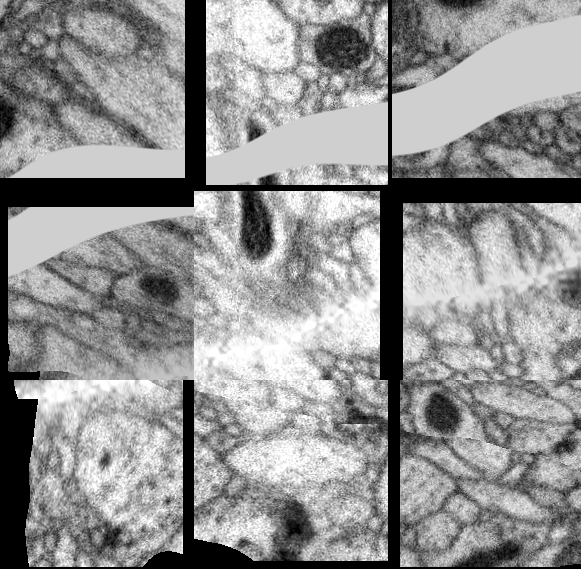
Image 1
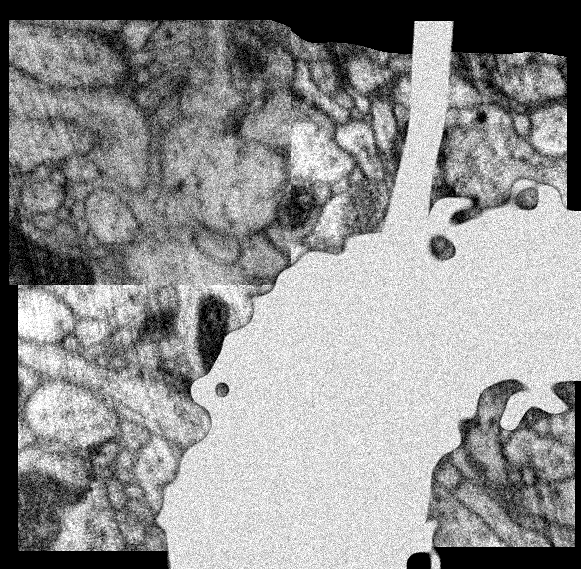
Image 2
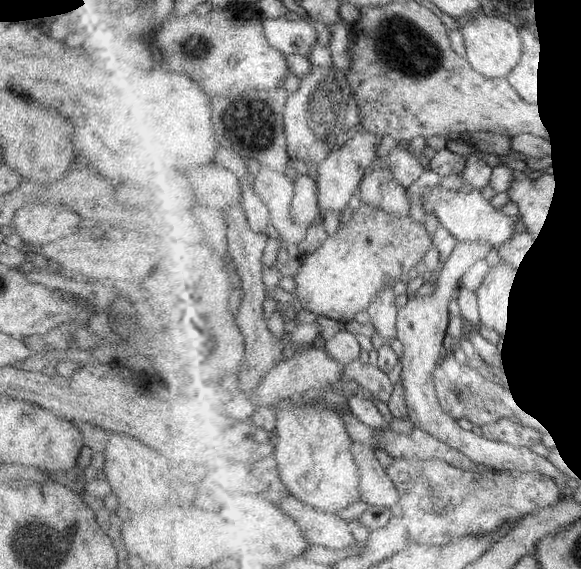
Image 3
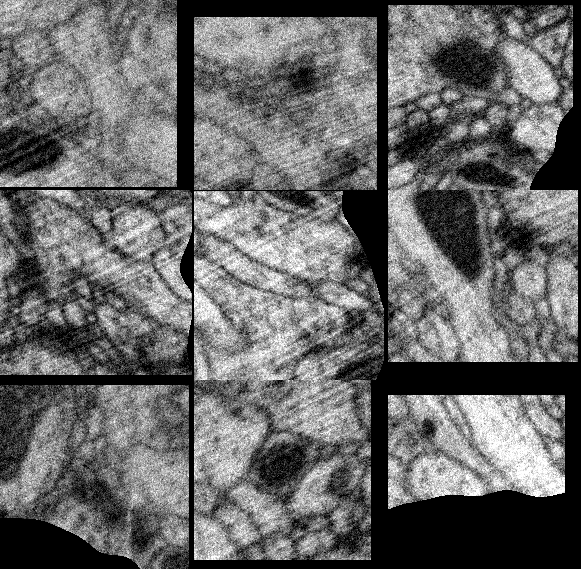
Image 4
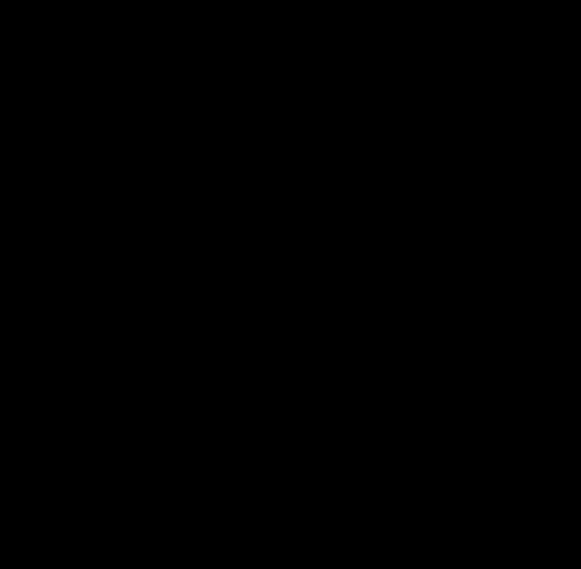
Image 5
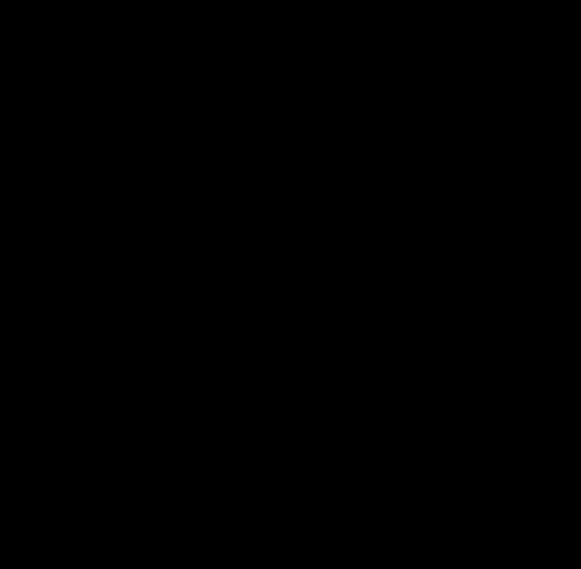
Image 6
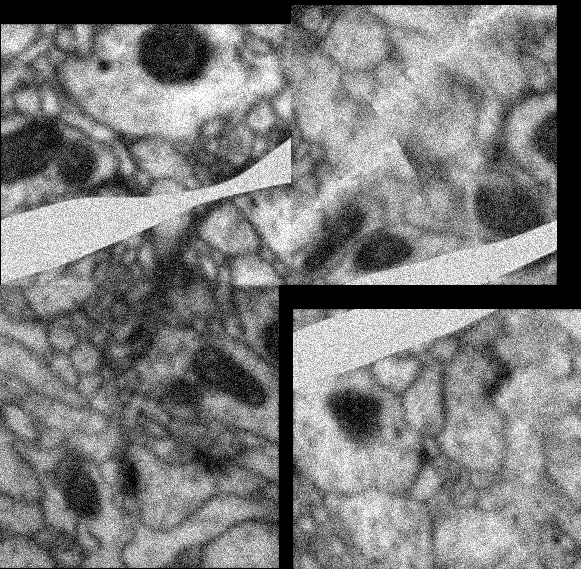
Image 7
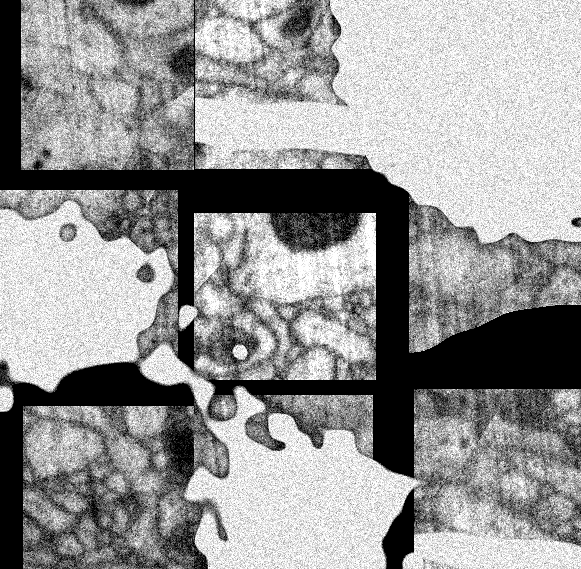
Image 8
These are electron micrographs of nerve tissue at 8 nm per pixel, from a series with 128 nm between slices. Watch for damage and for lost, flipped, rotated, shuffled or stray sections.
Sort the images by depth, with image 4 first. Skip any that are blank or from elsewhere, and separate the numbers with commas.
4, 2, 3, 1, 8, 7

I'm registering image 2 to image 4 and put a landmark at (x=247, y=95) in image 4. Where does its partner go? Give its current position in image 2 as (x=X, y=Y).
(x=119, y=357)

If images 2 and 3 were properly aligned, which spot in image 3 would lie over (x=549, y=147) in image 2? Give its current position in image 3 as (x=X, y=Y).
(x=486, y=69)

